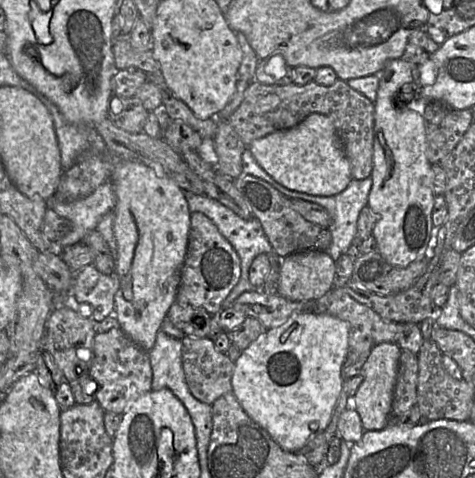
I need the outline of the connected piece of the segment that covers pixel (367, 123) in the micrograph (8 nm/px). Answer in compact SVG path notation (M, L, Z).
M339 78L330 86L318 84L314 80L305 85L294 82L288 85L265 85L253 80L245 91L242 102L229 116L228 122L248 147L255 139L296 126L312 113L323 114L333 120L351 164L352 178L363 180L371 176L375 106L365 95Z

